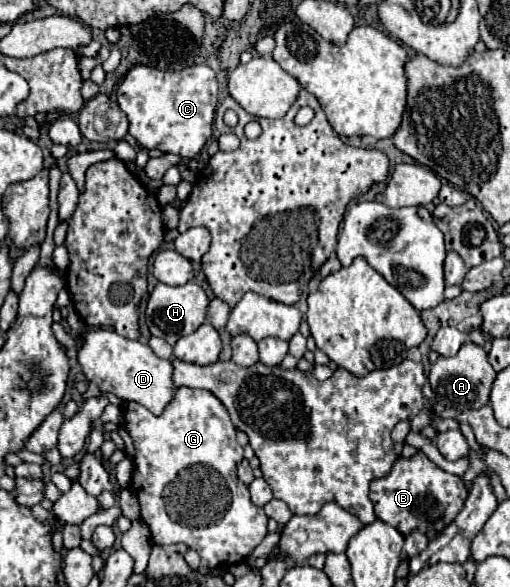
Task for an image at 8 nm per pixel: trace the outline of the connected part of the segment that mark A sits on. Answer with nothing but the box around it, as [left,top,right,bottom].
[428,342,494,410]

